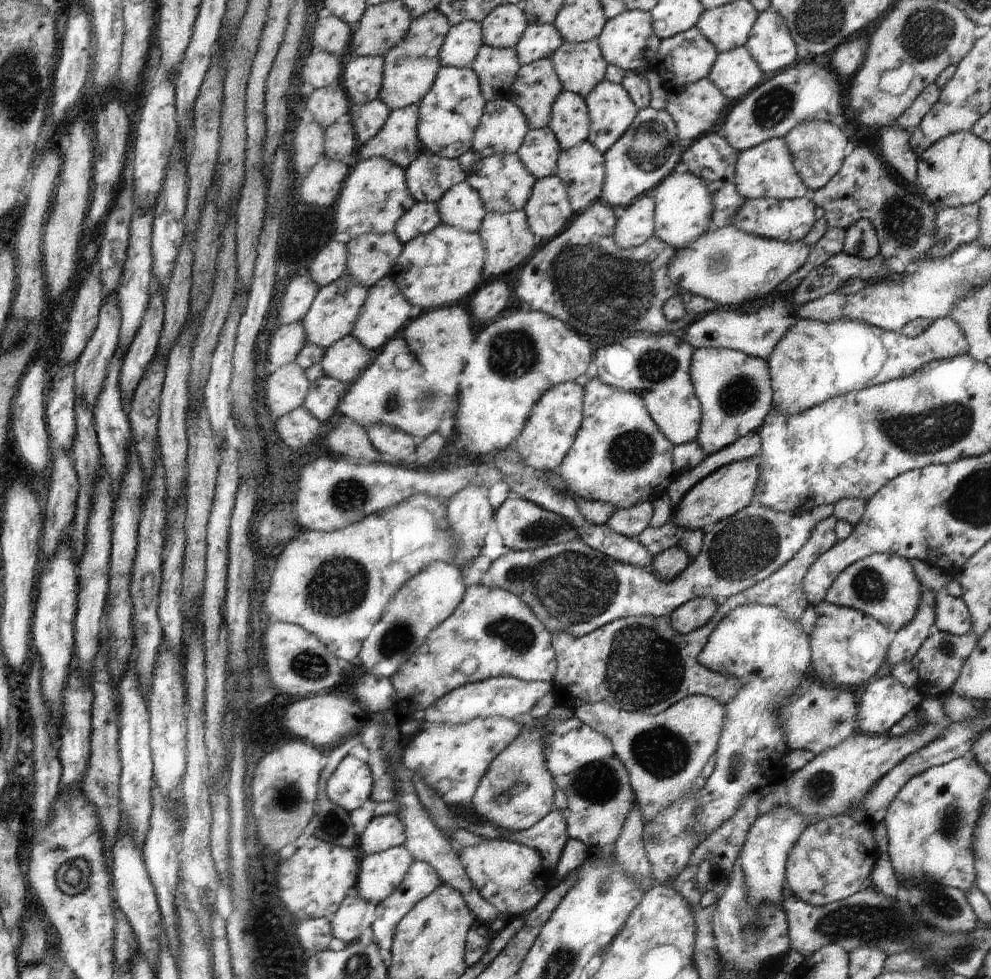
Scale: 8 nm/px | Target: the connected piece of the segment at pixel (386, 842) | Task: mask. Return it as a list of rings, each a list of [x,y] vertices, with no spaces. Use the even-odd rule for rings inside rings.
[[[395,813],[370,820],[360,840],[363,856],[371,855],[404,844],[404,825]]]

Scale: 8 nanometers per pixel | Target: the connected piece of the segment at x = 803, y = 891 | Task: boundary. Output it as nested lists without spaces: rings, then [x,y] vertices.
[[[836,815],[810,822],[789,852],[785,868],[786,889],[806,904],[817,907],[848,898],[850,895],[862,891],[862,882],[871,874],[877,853],[878,848],[873,837],[873,829],[868,825],[856,822],[850,816]]]

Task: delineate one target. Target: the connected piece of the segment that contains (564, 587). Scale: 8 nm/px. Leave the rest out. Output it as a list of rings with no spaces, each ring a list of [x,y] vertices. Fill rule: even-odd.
[[[750,504],[747,508],[743,508],[740,512],[717,522],[706,530],[700,554],[686,567],[684,572],[681,572],[676,579],[671,581],[661,579],[646,567],[637,567],[614,560],[576,538],[565,543],[543,546],[539,549],[510,551],[490,565],[480,584],[490,588],[500,587],[519,596],[522,602],[526,603],[540,619],[550,634],[566,631],[573,637],[581,637],[598,627],[624,617],[642,615],[654,618],[668,617],[669,614],[673,614],[673,610],[676,610],[678,606],[694,597],[723,601],[754,586],[784,566],[785,562],[794,558],[801,546],[806,544],[807,538],[813,531],[813,526],[818,521],[832,515],[833,510],[834,505],[822,505],[810,512],[797,515],[776,512],[774,509]]]

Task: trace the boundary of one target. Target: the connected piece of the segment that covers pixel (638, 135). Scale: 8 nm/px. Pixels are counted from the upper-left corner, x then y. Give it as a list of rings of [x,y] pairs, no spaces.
[[[650,106],[640,109],[630,128],[603,154],[605,164],[604,184],[601,197],[610,206],[630,206],[640,195],[649,194],[663,178],[674,172],[674,166],[681,162],[681,154],[687,144],[677,135],[675,120],[665,110],[659,111]]]

